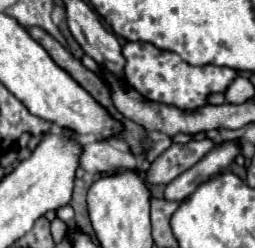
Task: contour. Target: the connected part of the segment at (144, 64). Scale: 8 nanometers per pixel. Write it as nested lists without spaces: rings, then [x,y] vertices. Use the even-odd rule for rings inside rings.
[[[126,43],[122,47],[122,55],[126,57],[126,81],[150,101],[160,101],[166,105],[176,105],[180,109],[198,109],[206,103],[206,95],[214,91],[226,91],[232,79],[238,75],[230,67],[216,67],[216,65],[202,65],[194,67],[180,59],[180,55],[172,51],[164,51],[154,47],[152,43]]]

